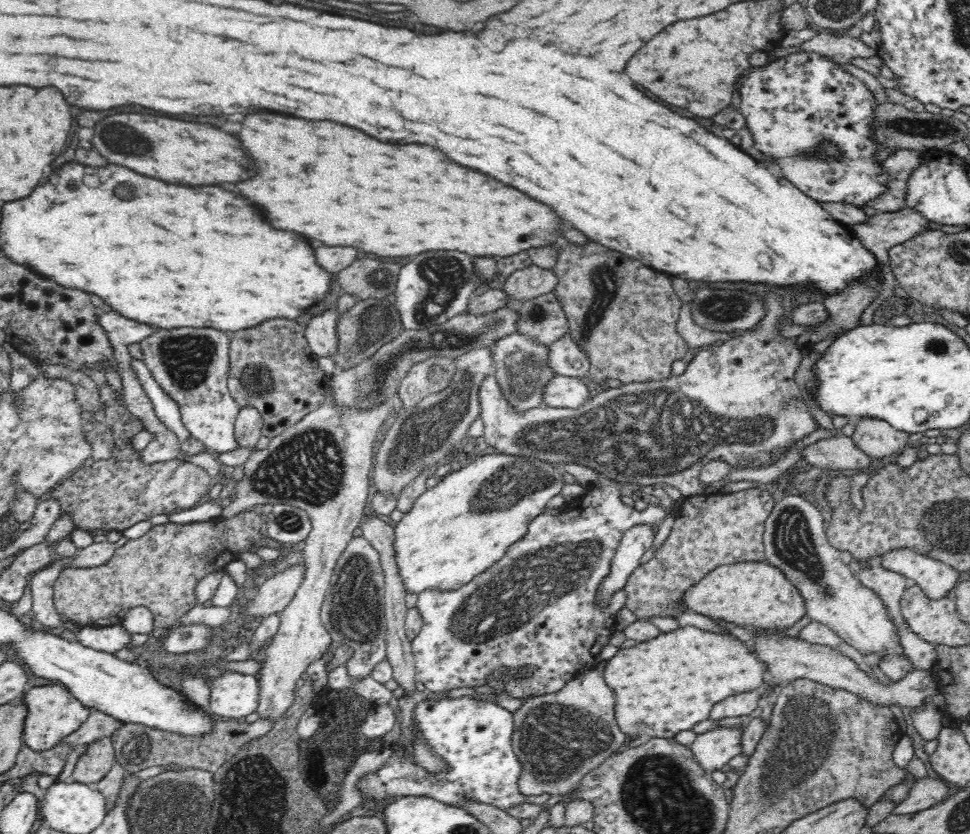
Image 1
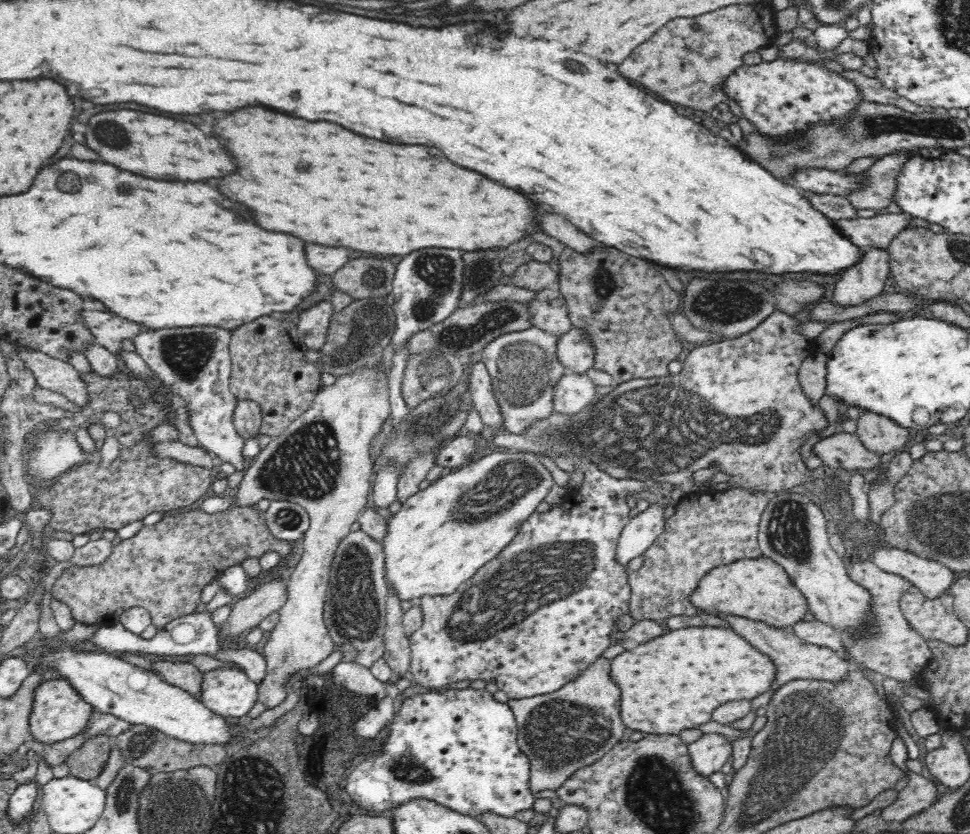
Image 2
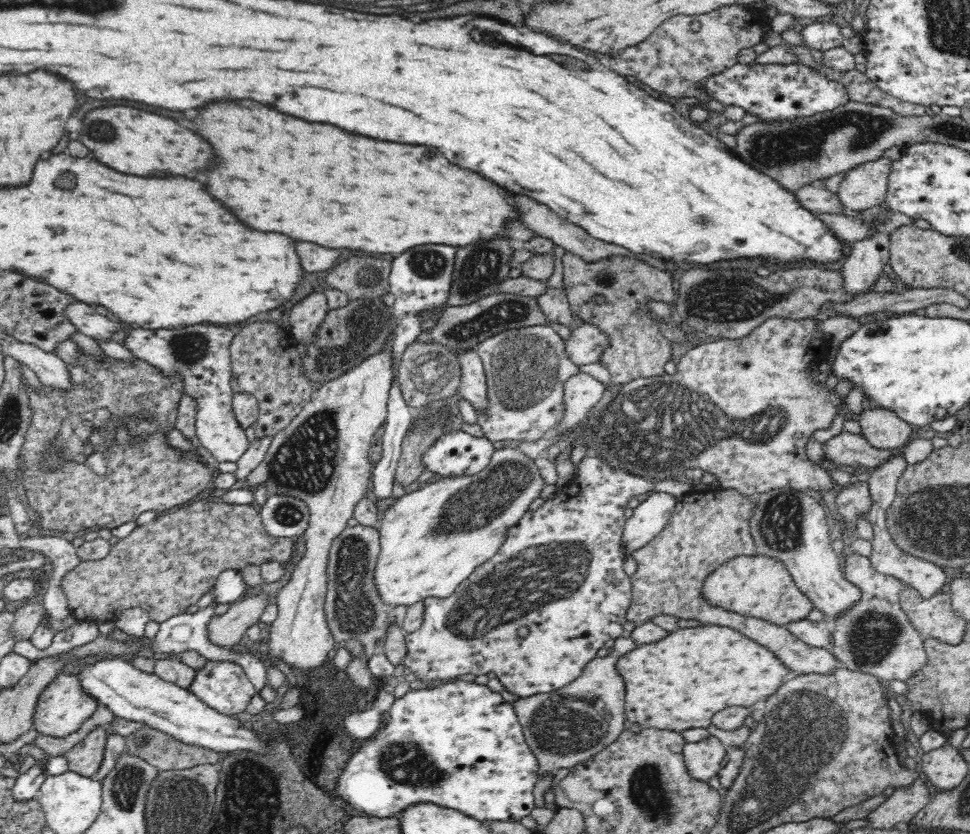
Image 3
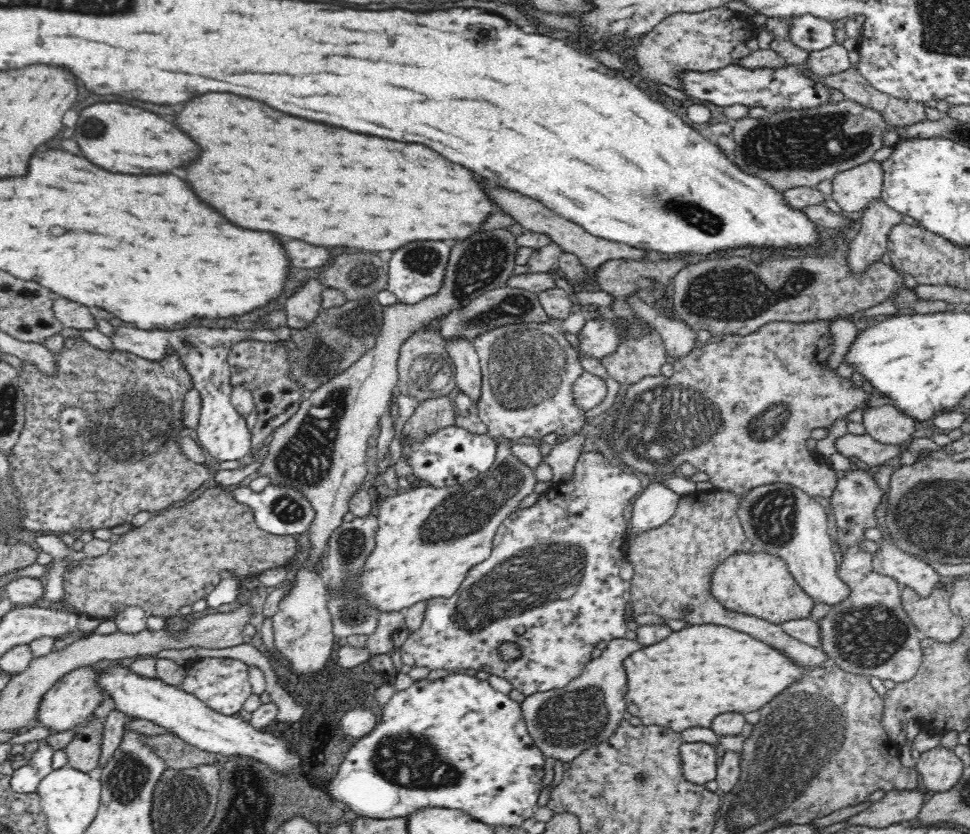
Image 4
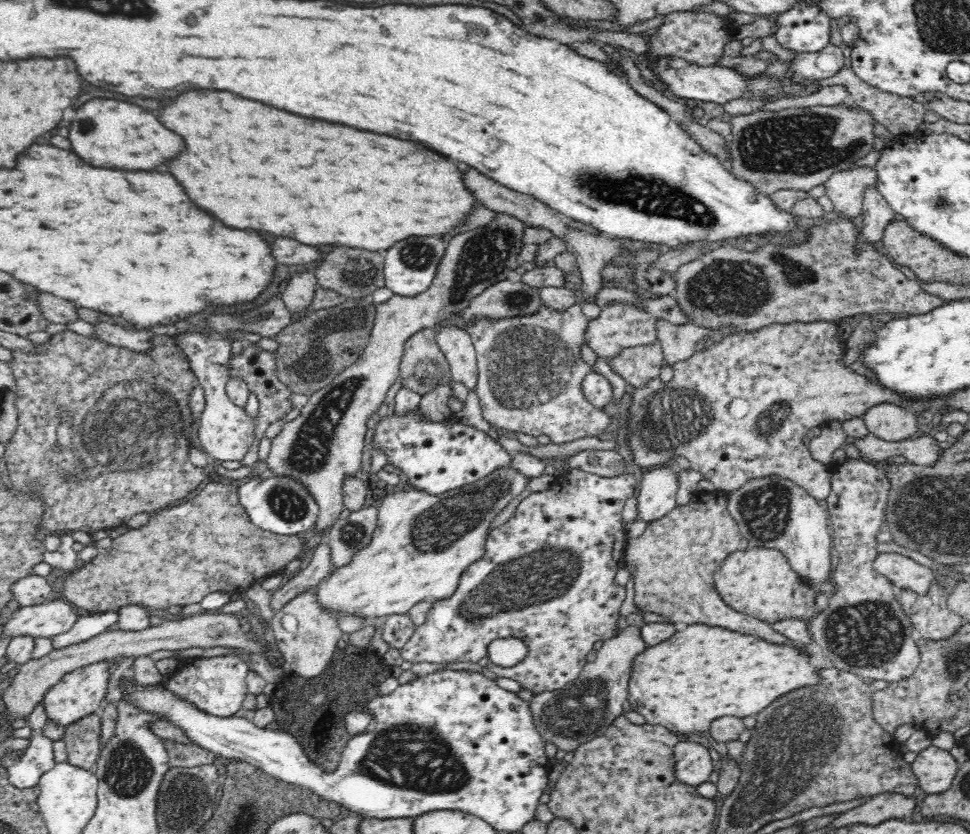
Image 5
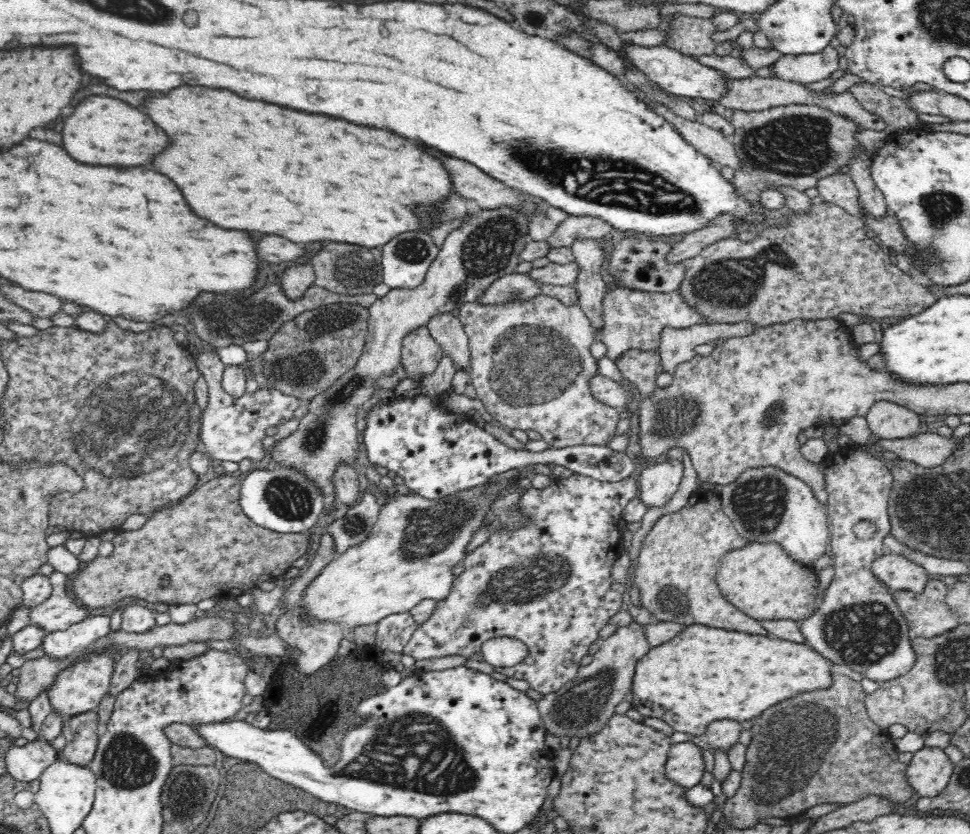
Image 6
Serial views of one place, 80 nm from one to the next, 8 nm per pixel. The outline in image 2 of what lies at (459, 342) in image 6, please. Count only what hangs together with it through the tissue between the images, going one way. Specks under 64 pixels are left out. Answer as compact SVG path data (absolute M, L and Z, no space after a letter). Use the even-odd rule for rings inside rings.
M773 310L770 316L767 316L754 330L747 332L746 330L740 333L738 337L723 338L721 342L715 344L699 345L697 349L692 350L686 358L686 362L683 363L683 370L679 374L670 374L669 376L650 379L634 379L624 382L620 385L614 385L614 390L608 392L603 398L600 398L594 406L589 405L585 410L578 412L574 415L566 415L558 411L551 413L550 417L546 419L537 419L526 430L522 430L520 434L514 434L504 427L504 415L502 415L500 405L498 405L497 398L494 394L494 384L492 383L492 377L490 377L489 371L485 364L474 365L472 368L472 376L470 376L470 393L471 400L474 402L475 411L482 418L484 426L492 429L492 438L497 450L512 450L518 453L532 453L534 456L547 456L546 452L550 452L550 458L552 456L569 456L573 459L578 458L582 460L584 464L594 463L606 471L609 476L613 478L634 478L634 480L642 481L646 484L648 478L656 480L656 482L668 482L674 487L682 489L684 493L696 493L698 492L698 484L694 481L694 473L697 470L708 468L712 464L721 466L722 470L728 473L733 473L734 478L729 482L734 487L741 487L742 489L748 489L750 491L764 491L769 495L776 493L782 493L792 489L794 486L799 486L802 483L809 481L810 470L806 467L804 461L800 457L800 446L803 442L817 430L826 429L828 422L825 413L819 408L811 406L811 402L808 401L808 397L805 396L804 391L798 383L798 372L802 362L810 356L815 356L816 348L814 346L814 340L809 337L805 337L802 333L796 331L798 328L798 322L790 317L789 314L782 312L781 310Z

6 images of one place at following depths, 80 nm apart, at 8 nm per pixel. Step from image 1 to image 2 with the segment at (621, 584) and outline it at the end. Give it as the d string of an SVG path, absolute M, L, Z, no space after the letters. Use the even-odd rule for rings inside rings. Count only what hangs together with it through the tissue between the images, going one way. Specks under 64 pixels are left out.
M652 503L646 510L631 518L622 529L617 544L616 562L628 572L630 561L642 556L664 532L664 507Z

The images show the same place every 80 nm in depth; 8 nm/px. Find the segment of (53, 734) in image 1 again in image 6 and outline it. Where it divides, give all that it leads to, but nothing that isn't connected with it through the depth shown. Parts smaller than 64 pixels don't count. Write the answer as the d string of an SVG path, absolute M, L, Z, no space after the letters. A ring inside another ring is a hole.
M100 653L64 669L46 690L52 711L56 711L64 720L85 712L96 711L102 697L108 694L114 664L114 656L110 653Z

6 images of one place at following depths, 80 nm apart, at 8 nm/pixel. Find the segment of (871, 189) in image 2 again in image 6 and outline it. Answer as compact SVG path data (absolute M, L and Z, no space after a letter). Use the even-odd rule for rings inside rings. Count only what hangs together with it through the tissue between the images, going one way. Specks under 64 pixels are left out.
M838 172L821 178L817 187L819 196L822 196L825 202L838 205L847 213L862 218L859 190L848 173Z

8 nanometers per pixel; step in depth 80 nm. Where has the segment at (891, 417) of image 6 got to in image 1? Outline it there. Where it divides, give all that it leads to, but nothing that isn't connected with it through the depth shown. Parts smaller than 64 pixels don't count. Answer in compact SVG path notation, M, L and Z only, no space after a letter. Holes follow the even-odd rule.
M864 418L856 424L851 439L865 455L882 459L900 453L907 446L908 436L908 433L896 430L888 422Z

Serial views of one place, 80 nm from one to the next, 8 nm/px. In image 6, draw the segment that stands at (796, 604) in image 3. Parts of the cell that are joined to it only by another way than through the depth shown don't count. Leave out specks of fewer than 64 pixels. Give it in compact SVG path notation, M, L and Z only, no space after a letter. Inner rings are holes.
M753 542L722 557L715 581L728 602L756 620L798 620L808 618L816 610L817 575L810 567L796 564L778 543Z

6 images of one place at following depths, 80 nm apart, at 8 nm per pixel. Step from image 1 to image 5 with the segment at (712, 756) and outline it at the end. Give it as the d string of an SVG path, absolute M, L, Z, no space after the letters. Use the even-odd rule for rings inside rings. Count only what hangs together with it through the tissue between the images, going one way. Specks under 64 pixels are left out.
M681 740L674 746L674 758L676 774L681 783L697 787L710 781L714 765L708 747L694 741Z

